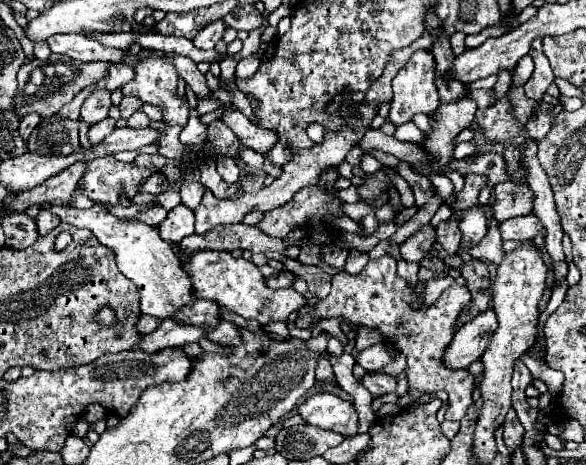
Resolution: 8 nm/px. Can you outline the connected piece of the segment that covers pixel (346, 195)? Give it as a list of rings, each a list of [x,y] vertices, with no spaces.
[[[351,185],[347,189],[340,190],[337,193],[331,193],[331,192],[329,193],[337,196],[339,199],[344,201],[345,203],[351,204],[351,203],[356,203],[360,201],[360,198],[358,196],[358,190],[353,185]]]

